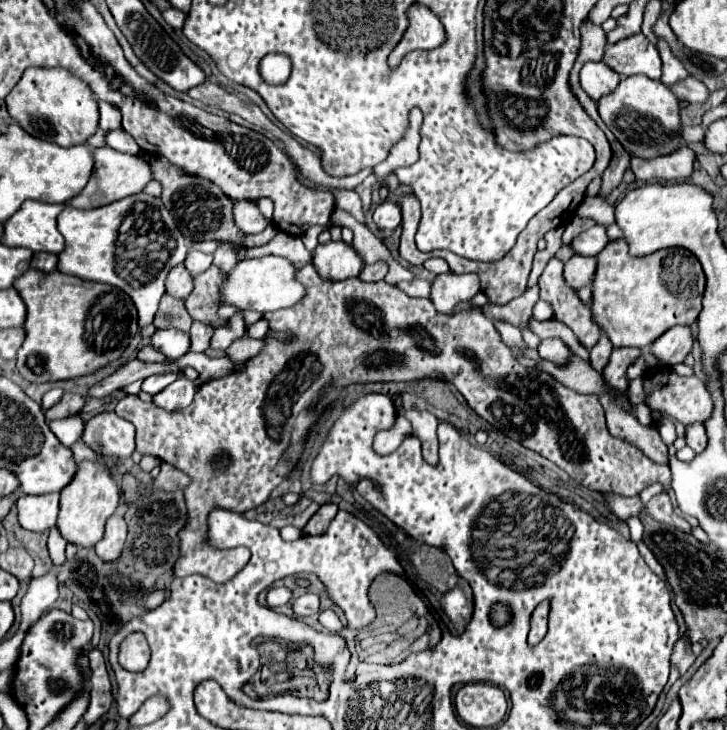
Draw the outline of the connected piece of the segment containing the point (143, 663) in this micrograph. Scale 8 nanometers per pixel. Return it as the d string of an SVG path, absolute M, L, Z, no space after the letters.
M131 633L126 647L119 647L119 663L127 671L143 671L150 661L150 648L142 633Z

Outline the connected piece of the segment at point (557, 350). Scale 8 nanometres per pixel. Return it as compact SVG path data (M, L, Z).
M543 339L539 343L539 355L553 363L565 363L567 357L571 355L571 351L565 347L565 343L561 339Z

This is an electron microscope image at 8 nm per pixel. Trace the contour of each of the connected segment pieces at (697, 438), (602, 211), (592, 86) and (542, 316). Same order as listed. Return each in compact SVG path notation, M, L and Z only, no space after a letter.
M691 423L691 425L687 425L687 427L685 427L685 441L687 441L687 445L689 445L695 453L703 451L703 447L707 445L707 435L705 435L703 423Z
M599 196L585 197L584 202L577 208L577 215L584 217L587 214L597 224L605 227L615 223L614 206L608 204Z
M587 61L583 67L581 67L581 73L579 73L579 81L581 81L581 87L583 91L599 101L603 95L611 93L617 83L619 83L619 73L615 73L611 67L607 67L605 63L601 61Z
M537 301L535 307L533 307L533 317L539 319L539 321L545 321L545 319L553 317L553 311L551 311L551 307L545 301Z

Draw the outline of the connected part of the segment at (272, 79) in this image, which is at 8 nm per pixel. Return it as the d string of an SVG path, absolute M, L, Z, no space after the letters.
M269 53L267 59L261 61L261 67L259 67L263 79L271 85L277 85L277 83L285 83L289 73L291 73L291 61L287 55L275 55L275 53Z

